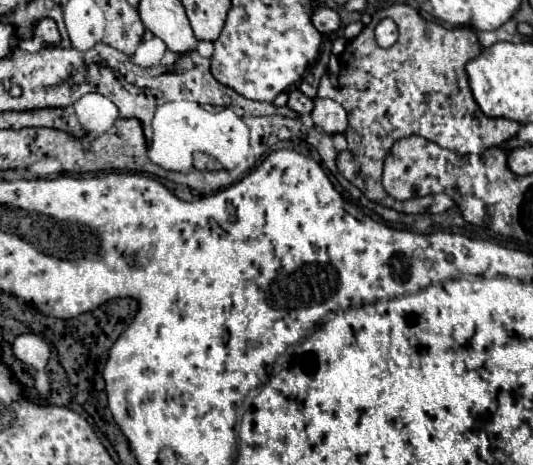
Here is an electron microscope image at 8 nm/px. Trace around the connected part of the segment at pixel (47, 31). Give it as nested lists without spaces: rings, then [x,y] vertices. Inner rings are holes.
[[[43,18],[33,26],[33,36],[43,38],[47,44],[59,44],[61,36],[57,30],[57,24],[51,18]]]

